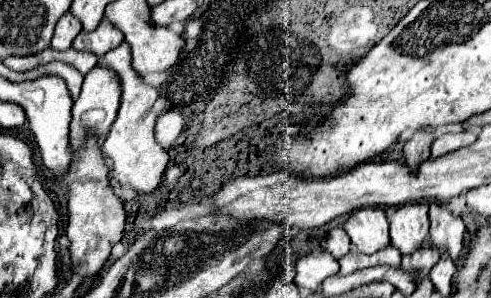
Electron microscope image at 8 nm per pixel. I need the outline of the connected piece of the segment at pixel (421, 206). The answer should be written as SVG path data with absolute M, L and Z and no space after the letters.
M405 203L401 205L389 219L391 225L391 243L403 253L415 251L417 247L425 245L429 237L429 217L427 217L429 203Z

